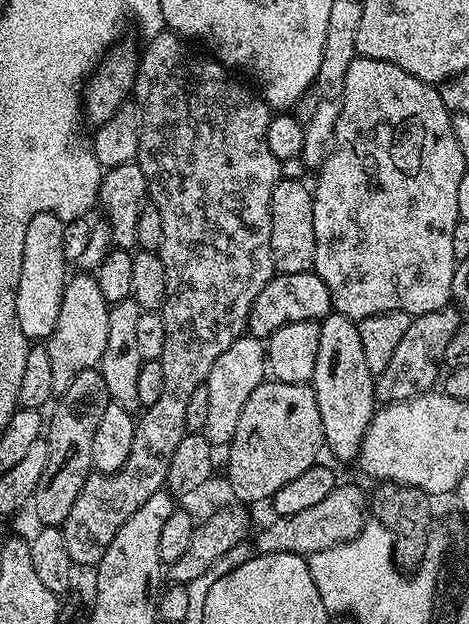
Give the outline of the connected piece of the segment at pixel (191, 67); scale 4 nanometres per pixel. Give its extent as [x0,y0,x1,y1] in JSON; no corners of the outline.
[60,32,284,568]

